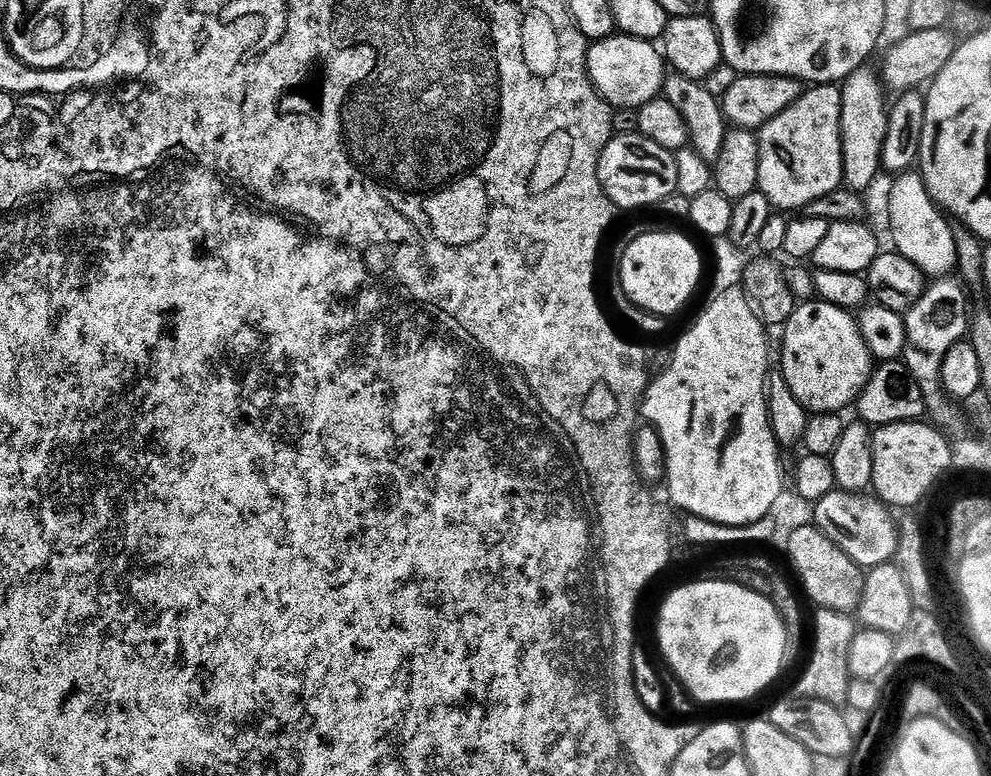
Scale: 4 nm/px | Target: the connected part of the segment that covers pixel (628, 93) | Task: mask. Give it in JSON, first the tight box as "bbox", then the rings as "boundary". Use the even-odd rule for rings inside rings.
{"bbox":[588,34,666,109],"boundary":[[[613,34],[605,40],[595,41],[588,49],[588,77],[601,98],[613,109],[640,109],[643,104],[661,95],[666,77],[666,60],[661,49],[653,41],[638,37]]]}

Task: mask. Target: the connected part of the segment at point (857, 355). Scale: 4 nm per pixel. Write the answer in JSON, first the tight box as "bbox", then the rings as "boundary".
{"bbox":[780,298,874,413],"boundary":[[[811,298],[805,302],[797,303],[796,309],[790,318],[783,324],[784,345],[780,348],[780,368],[785,382],[790,386],[794,398],[809,413],[821,412],[843,413],[844,407],[855,405],[860,399],[860,392],[868,384],[869,377],[874,371],[874,357],[872,351],[866,346],[864,332],[858,323],[857,317],[851,311],[828,304],[819,298]]]}

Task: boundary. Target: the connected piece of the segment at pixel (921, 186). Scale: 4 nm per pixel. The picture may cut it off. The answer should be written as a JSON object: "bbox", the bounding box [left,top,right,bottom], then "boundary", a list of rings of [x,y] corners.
{"bbox":[889,170,958,278],"boundary":[[[909,170],[895,177],[889,206],[896,251],[914,262],[925,277],[943,278],[949,275],[958,263],[953,225],[933,203],[919,171]]]}

